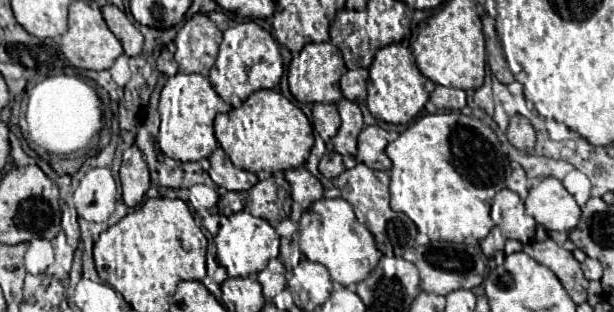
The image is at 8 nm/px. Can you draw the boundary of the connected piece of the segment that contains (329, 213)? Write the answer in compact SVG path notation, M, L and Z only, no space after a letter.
M320 198L302 214L300 250L310 262L324 264L332 280L344 286L366 280L382 256L372 240L372 234L356 220L352 206L344 198Z

